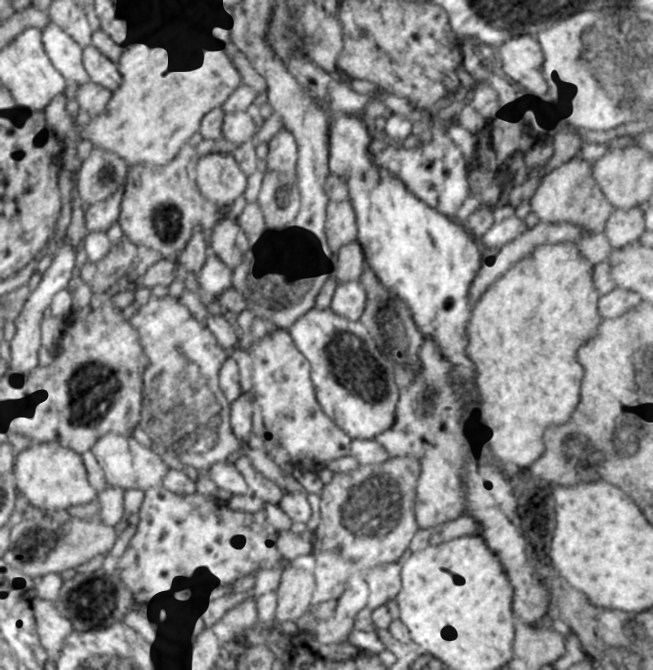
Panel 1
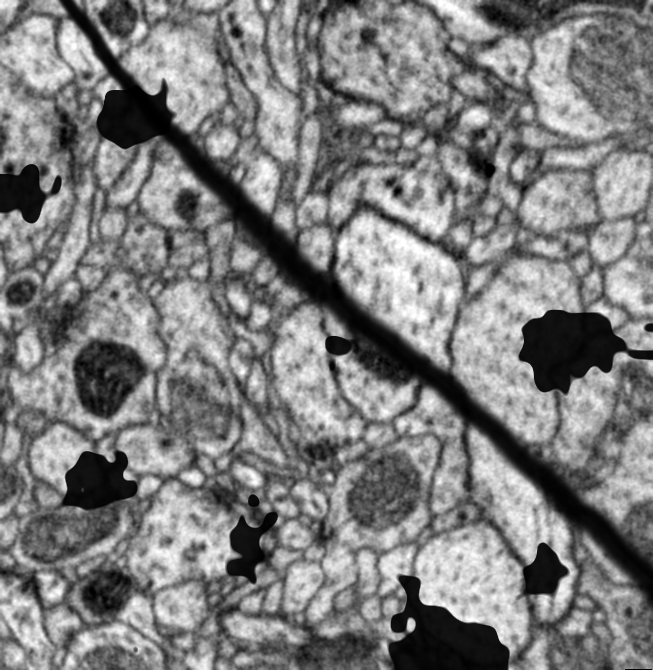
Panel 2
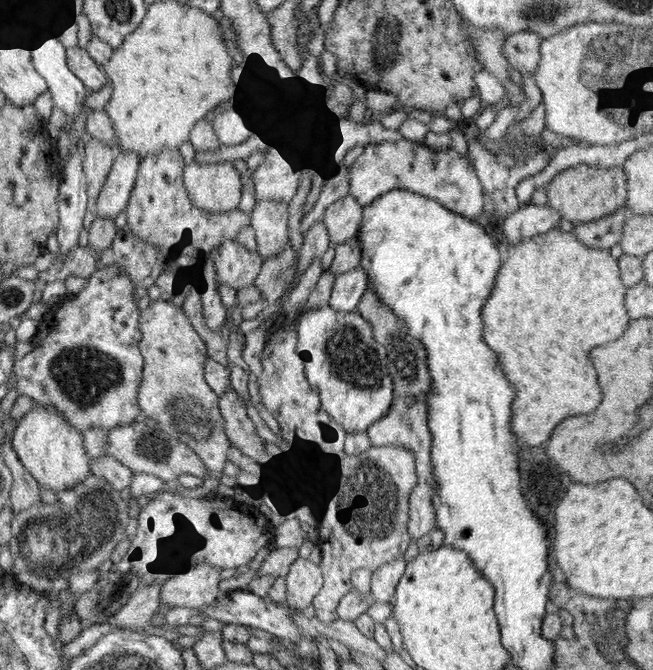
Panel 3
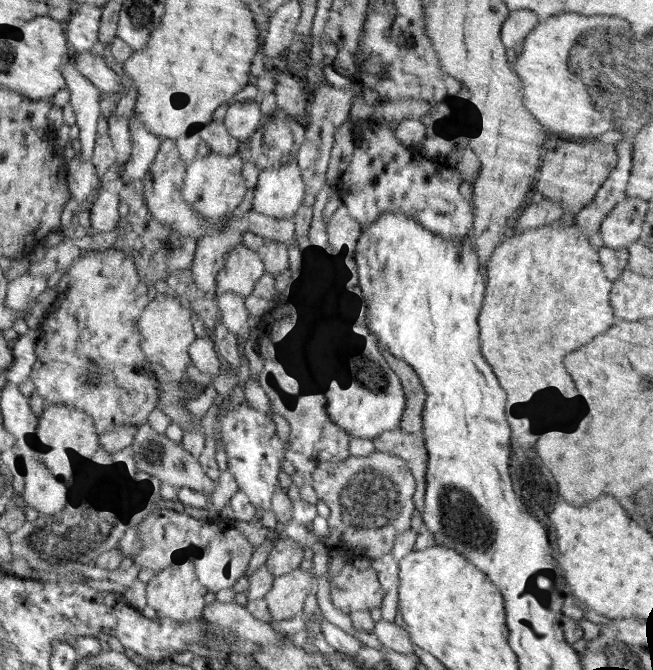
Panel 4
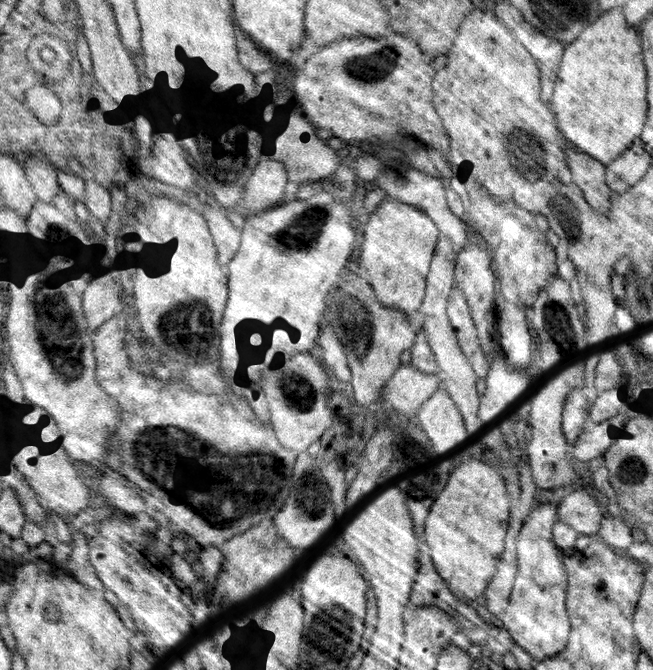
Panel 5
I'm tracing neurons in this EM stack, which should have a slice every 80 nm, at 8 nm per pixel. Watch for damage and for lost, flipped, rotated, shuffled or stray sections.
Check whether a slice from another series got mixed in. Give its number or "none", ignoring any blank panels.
5

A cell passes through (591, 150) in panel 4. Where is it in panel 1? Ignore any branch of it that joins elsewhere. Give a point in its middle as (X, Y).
(569, 194)

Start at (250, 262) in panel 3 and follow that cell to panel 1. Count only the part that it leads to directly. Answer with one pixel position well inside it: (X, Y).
(228, 242)

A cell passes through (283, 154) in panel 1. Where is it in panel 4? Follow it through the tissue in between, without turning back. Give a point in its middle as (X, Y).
(279, 192)

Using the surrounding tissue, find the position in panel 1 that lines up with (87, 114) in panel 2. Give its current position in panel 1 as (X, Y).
(75, 126)

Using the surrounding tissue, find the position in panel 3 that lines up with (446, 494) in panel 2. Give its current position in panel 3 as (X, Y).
(423, 512)

